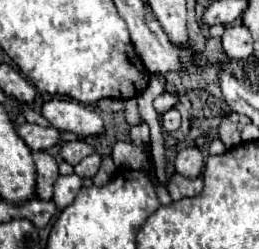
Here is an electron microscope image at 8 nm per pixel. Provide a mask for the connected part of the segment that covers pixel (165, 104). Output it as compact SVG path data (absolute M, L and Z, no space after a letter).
M161 93L157 99L155 99L155 107L157 107L157 113L159 115L163 115L165 111L169 111L169 109L173 109L175 105L177 105L177 97L175 95L169 95L169 93Z

